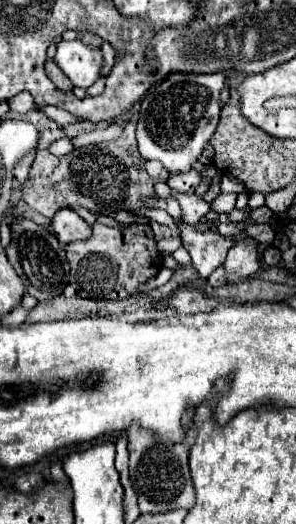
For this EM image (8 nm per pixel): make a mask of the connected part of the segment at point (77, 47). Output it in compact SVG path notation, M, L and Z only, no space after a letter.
M61 41L55 61L75 87L91 87L101 75L103 53L83 41Z

